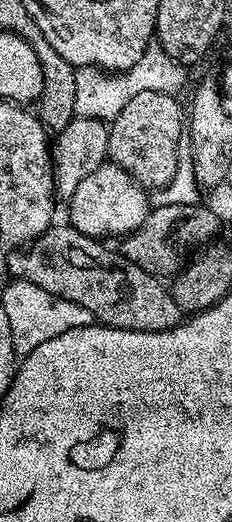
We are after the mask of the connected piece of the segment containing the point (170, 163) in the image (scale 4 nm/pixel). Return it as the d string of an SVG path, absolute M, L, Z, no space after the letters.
M141 92L128 101L127 106L114 118L109 126L109 158L112 165L123 168L146 191L161 190L175 176L177 149L183 144L183 131L187 126L186 111L172 94L163 92Z

